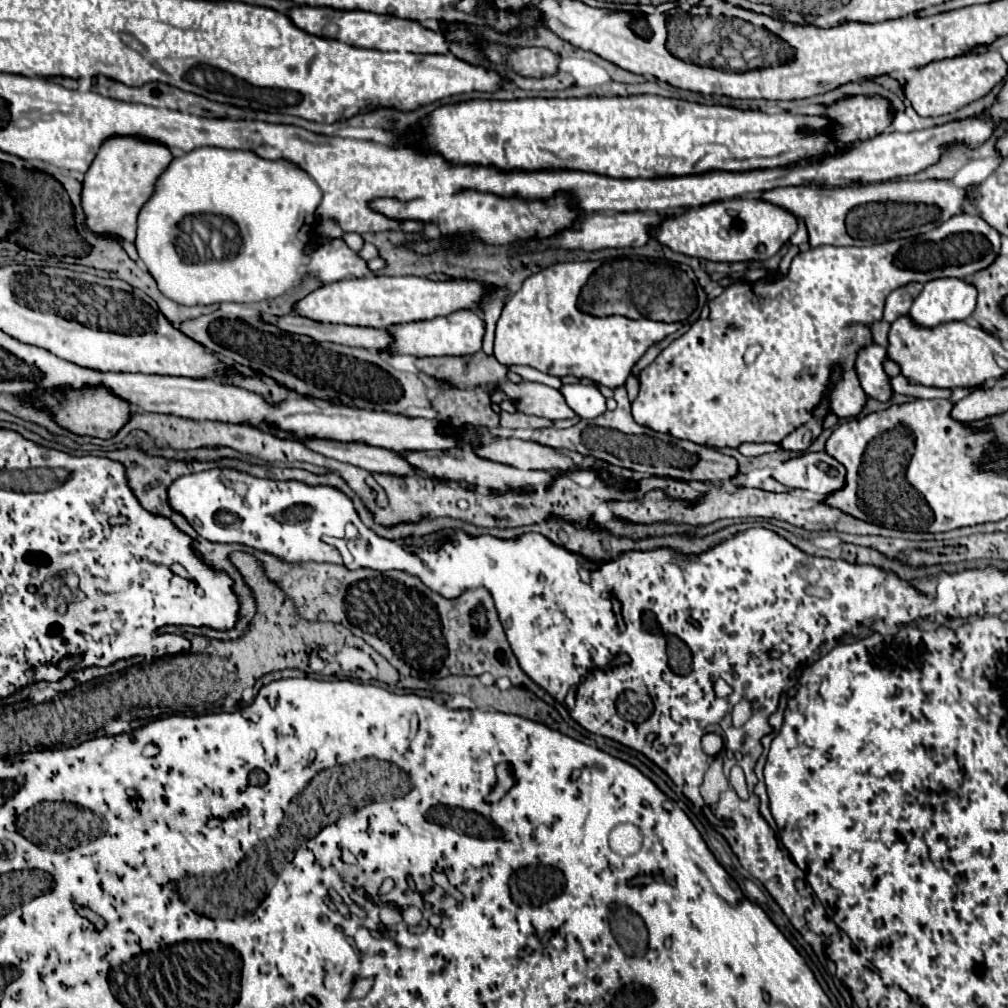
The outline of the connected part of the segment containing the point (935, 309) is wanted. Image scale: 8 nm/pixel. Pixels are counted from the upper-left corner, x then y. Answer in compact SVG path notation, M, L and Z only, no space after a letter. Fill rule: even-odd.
M933 279L925 283L913 301L909 317L919 327L937 327L949 321L963 321L975 309L977 291L961 279Z

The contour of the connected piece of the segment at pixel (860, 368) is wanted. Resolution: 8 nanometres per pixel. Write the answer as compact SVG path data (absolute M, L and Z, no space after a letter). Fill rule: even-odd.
M869 345L865 349L859 351L857 355L857 375L861 381L863 391L881 401L881 403L889 403L893 397L893 389L891 389L891 379L883 369L883 361L887 359L887 349L881 345Z

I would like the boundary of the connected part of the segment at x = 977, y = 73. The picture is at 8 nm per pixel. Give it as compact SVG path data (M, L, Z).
M989 49L983 55L961 55L919 67L915 75L909 81L905 81L903 91L911 101L913 109L921 117L937 117L955 113L957 109L985 97L997 83L1005 79L1005 75L1007 75L1007 63L1003 61L1001 53Z

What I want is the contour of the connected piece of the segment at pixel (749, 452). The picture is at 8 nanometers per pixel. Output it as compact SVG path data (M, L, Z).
M744 443L738 450L746 457L757 457L764 453L771 453L780 448L779 444L772 443Z

